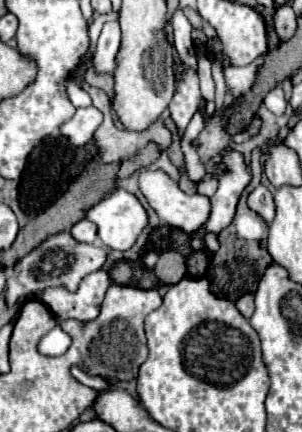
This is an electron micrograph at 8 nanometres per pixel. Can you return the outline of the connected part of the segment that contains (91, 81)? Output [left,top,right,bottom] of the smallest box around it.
[85,68,113,100]

